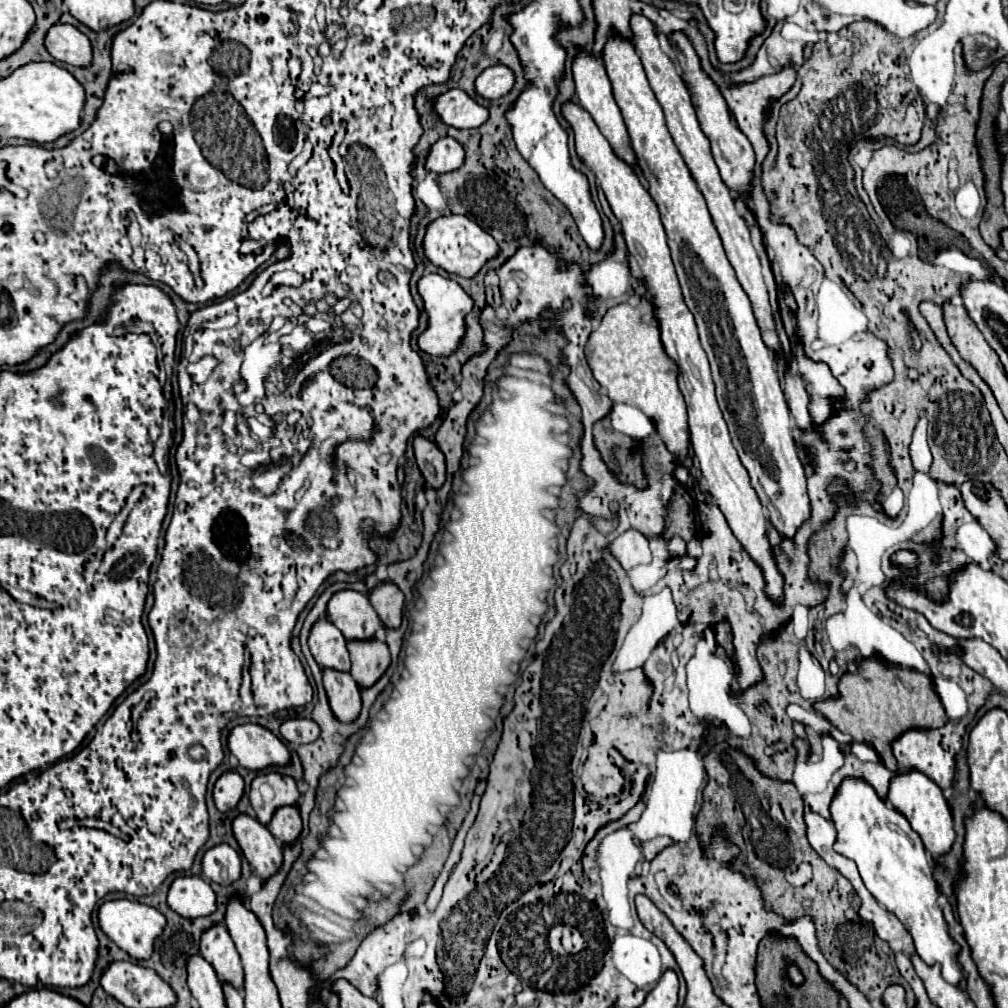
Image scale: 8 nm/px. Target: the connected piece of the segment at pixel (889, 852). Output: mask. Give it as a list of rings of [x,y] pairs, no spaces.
[[[847,778],[831,804],[831,818],[837,828],[835,850],[851,858],[863,878],[863,884],[873,898],[893,912],[913,938],[915,954],[927,964],[941,968],[941,976],[961,986],[965,982],[963,966],[959,964],[961,946],[951,938],[941,908],[937,908],[939,886],[933,878],[933,864],[927,860],[927,852],[917,832],[895,810],[889,808],[877,792],[859,778]]]

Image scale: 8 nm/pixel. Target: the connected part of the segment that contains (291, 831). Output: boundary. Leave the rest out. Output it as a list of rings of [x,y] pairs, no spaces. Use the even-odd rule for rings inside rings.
[[[283,806],[275,812],[271,824],[267,826],[269,832],[283,844],[283,846],[291,846],[297,842],[303,824],[301,824],[301,816],[299,810],[295,806]]]

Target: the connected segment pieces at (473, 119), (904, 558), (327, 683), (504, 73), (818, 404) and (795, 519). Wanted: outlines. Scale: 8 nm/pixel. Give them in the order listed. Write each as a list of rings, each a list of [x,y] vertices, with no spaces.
[[[453,88],[435,100],[435,112],[447,126],[479,128],[487,122],[489,110],[477,104],[465,90]]]
[[[901,550],[897,554],[893,554],[893,562],[895,564],[901,564],[905,568],[913,568],[915,562],[917,562],[917,556],[913,552],[907,552],[907,550]]]
[[[323,670],[323,686],[329,698],[331,712],[337,720],[351,722],[355,720],[355,716],[359,716],[361,690],[349,674],[337,670]]]
[[[491,66],[483,70],[475,82],[477,94],[487,98],[487,100],[497,100],[503,98],[515,84],[515,74],[507,66]]]
[[[793,344],[793,352],[797,370],[807,384],[811,422],[813,426],[821,426],[835,414],[835,402],[845,398],[845,388],[837,382],[825,362],[815,362],[805,356],[801,344]]]
[[[611,36],[605,46],[605,68],[627,124],[631,146],[639,158],[639,168],[649,184],[649,194],[659,208],[681,292],[687,308],[695,316],[701,346],[711,364],[717,402],[729,426],[733,446],[749,472],[753,490],[769,512],[769,522],[783,538],[793,538],[799,526],[811,516],[811,500],[773,354],[761,340],[751,302],[723,252],[705,198],[667,130],[663,110],[647,82],[633,44]]]

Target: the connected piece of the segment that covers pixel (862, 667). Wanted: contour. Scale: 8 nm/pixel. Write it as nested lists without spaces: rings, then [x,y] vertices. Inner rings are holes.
[[[875,658],[861,660],[857,674],[843,674],[843,678],[839,680],[839,692],[841,698],[817,702],[815,710],[823,714],[831,724],[835,724],[843,734],[849,734],[857,742],[867,742],[875,746],[881,762],[893,774],[897,774],[899,768],[891,752],[891,740],[897,740],[899,736],[903,736],[903,732],[911,728],[933,730],[941,728],[947,722],[945,708],[939,694],[935,692],[931,676],[891,666]]]

